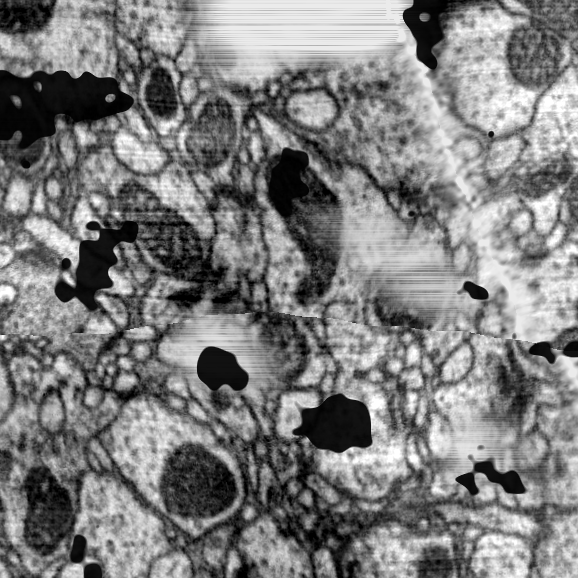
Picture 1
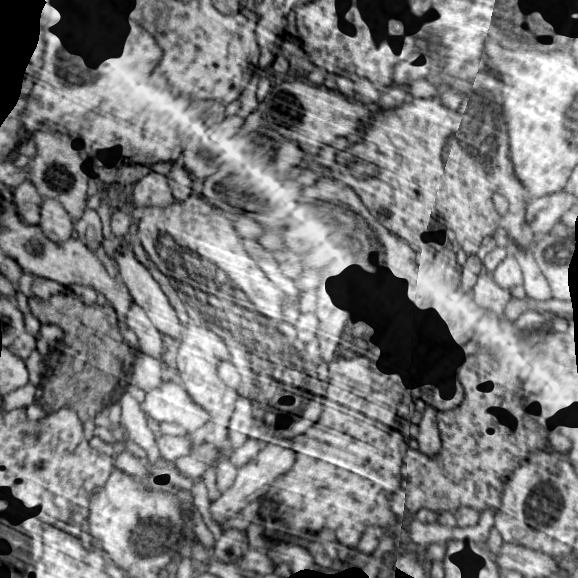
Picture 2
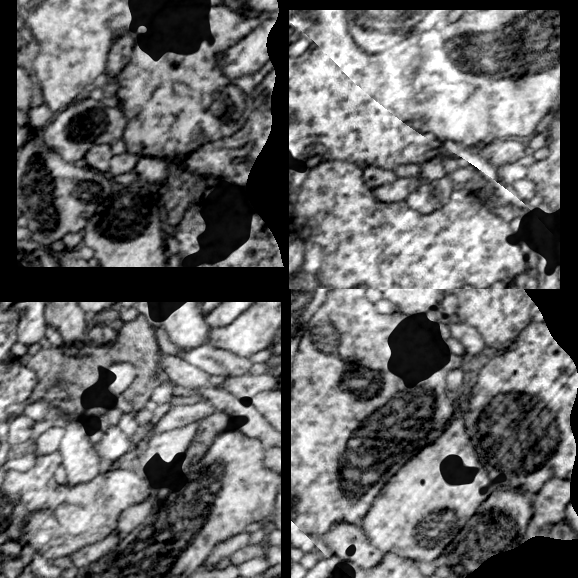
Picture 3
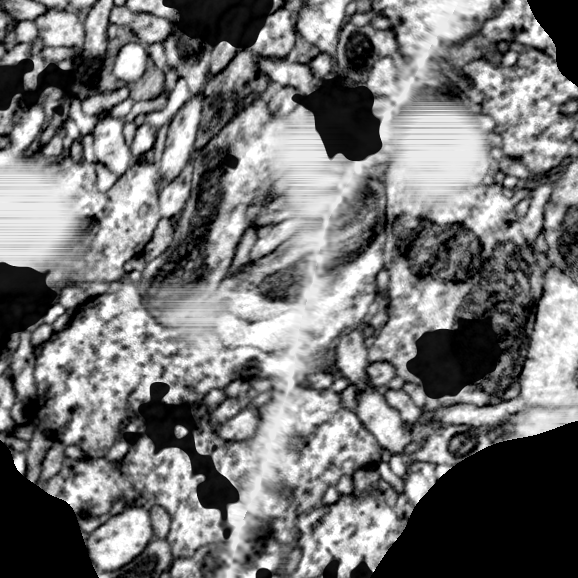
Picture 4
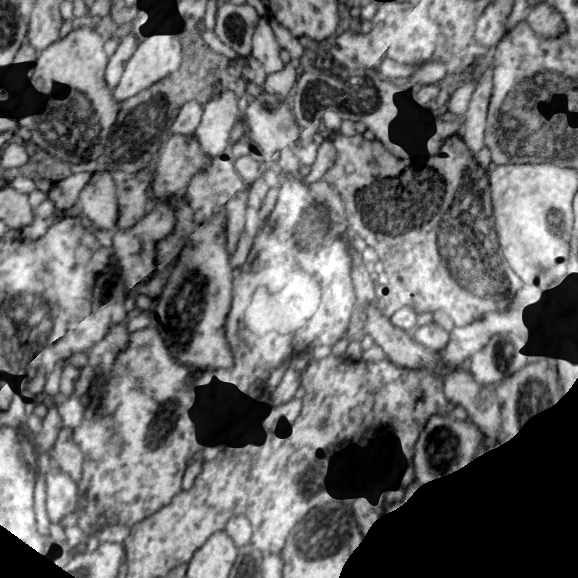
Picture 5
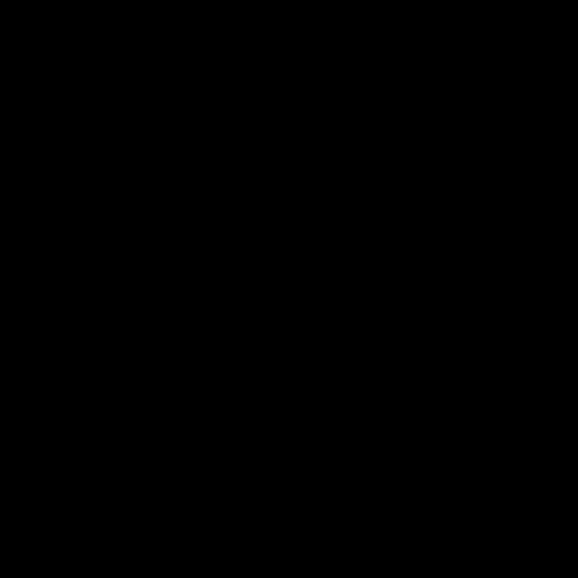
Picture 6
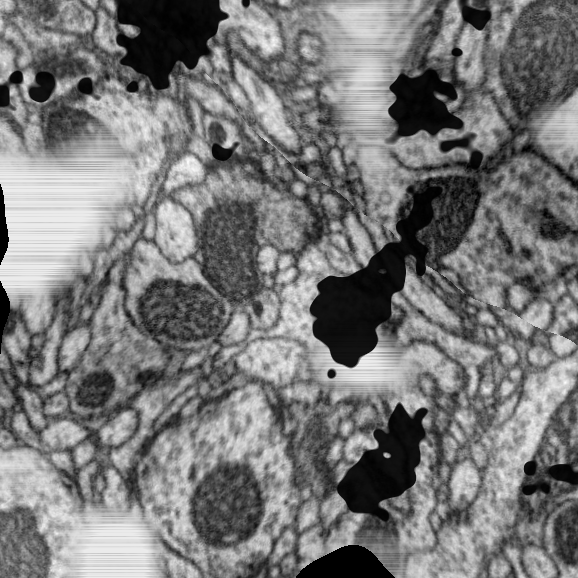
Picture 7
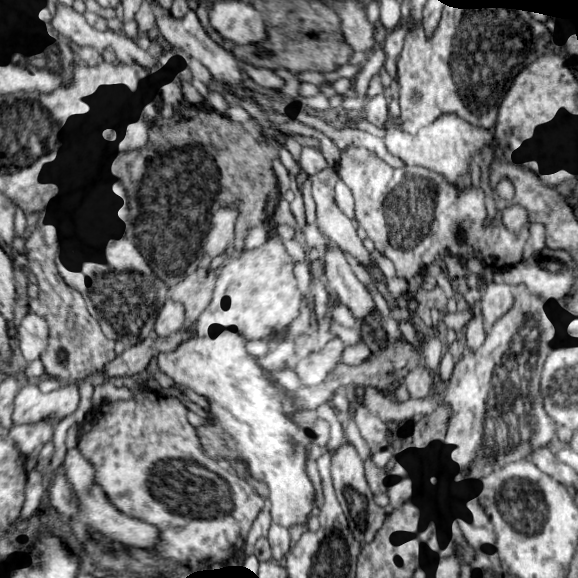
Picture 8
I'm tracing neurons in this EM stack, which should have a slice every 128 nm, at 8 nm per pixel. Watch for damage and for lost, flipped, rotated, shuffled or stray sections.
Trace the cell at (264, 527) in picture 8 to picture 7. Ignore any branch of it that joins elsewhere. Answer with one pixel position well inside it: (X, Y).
(287, 543)

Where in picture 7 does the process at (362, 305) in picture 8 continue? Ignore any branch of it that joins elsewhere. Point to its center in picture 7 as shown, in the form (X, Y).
(365, 254)

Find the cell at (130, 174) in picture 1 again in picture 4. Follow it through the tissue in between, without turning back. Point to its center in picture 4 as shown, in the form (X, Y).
(230, 174)

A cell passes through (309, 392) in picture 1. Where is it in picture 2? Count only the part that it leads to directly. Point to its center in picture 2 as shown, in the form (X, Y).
(254, 478)

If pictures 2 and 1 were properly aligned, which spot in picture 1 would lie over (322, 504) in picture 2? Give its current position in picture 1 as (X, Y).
(345, 467)

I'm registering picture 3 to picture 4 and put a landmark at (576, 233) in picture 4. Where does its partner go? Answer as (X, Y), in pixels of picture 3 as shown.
(492, 412)

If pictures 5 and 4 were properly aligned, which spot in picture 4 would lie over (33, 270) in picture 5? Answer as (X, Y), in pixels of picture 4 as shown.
(99, 197)

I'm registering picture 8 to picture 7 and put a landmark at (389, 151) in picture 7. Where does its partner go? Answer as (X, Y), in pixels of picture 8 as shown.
(370, 141)

